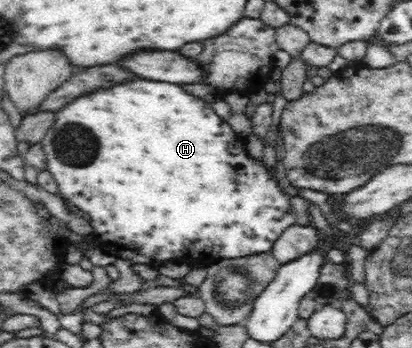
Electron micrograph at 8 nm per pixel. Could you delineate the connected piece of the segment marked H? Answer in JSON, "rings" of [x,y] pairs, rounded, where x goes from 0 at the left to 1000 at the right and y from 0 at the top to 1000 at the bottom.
{"rings":[[[320,230],[306,241],[282,241],[272,253],[233,259],[223,270],[189,273],[131,325],[131,353],[112,376],[97,408],[112,451],[117,494],[136,520],[138,555],[165,575],[175,592],[214,618],[231,658],[223,684],[231,707],[267,724],[311,753],[340,756],[340,764],[381,770],[408,747],[439,750],[461,761],[505,756],[524,744],[592,741],[614,730],[655,727],[667,690],[699,655],[718,647],[714,618],[704,612],[704,569],[677,532],[665,486],[650,486],[641,468],[607,457],[597,440],[592,397],[578,391],[505,293],[451,270],[437,247],[413,236],[369,236],[369,230]]]}

